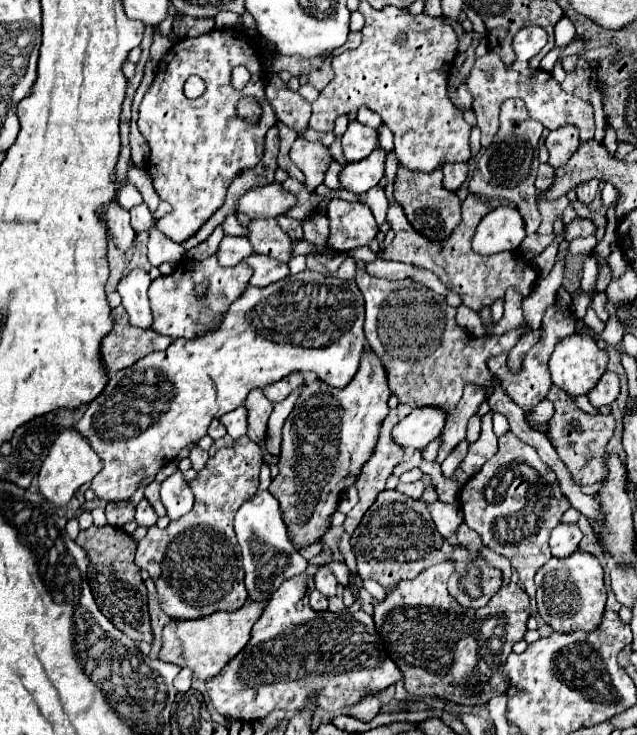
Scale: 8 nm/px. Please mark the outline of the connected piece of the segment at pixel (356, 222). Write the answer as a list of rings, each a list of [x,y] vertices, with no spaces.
[[[332,199],[328,207],[328,219],[330,219],[328,245],[332,245],[338,251],[368,245],[378,233],[378,225],[374,221],[370,207],[362,203]]]

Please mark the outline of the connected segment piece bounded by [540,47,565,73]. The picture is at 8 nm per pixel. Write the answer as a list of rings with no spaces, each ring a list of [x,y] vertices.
[[[559,47],[552,49],[541,61],[540,68],[547,73],[551,73],[556,62],[558,61],[558,57],[560,53],[563,51],[565,47]]]

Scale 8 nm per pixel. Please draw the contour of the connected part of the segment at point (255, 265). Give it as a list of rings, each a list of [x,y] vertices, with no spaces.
[[[250,255],[246,263],[254,269],[254,275],[250,279],[250,285],[254,287],[268,287],[288,275],[288,265],[268,255]]]

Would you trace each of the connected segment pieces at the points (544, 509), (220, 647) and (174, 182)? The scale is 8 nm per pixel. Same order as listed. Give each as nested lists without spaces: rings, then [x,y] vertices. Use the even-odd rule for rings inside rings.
[[[508,431],[498,439],[498,453],[494,457],[490,457],[482,465],[482,469],[476,475],[472,475],[468,479],[468,483],[460,489],[460,507],[464,513],[464,523],[482,537],[482,543],[486,547],[490,547],[498,555],[510,559],[510,563],[518,571],[518,577],[520,577],[526,593],[530,597],[534,597],[534,593],[536,593],[534,575],[550,559],[548,537],[550,537],[552,529],[560,523],[560,517],[564,515],[564,511],[570,509],[568,499],[562,495],[562,491],[558,487],[556,473],[538,457],[534,447],[526,445],[512,431]]]
[[[246,601],[246,605],[236,611],[216,611],[208,617],[198,617],[192,621],[170,621],[162,633],[160,659],[178,667],[190,667],[202,681],[218,675],[218,671],[246,647],[252,637],[252,625],[260,619],[266,603],[268,601]]]
[[[214,29],[214,31],[208,31],[198,37],[180,39],[160,59],[160,69],[156,73],[156,79],[140,103],[138,127],[150,147],[146,171],[152,177],[152,185],[154,185],[158,197],[172,205],[172,213],[164,215],[162,219],[156,221],[156,229],[160,229],[168,239],[172,239],[176,243],[184,243],[186,239],[190,239],[222,207],[230,183],[240,173],[256,167],[258,161],[262,159],[264,135],[278,121],[272,105],[266,101],[264,87],[266,87],[266,75],[264,75],[260,57],[258,57],[256,49],[252,47],[250,39],[238,29]],[[238,65],[244,65],[250,71],[250,81],[246,83],[246,87],[242,91],[236,91],[230,83],[232,69]],[[190,75],[198,75],[206,81],[206,91],[198,99],[188,99],[182,93],[182,85]],[[246,95],[256,97],[264,109],[264,115],[258,125],[246,123],[244,119],[240,119],[236,115],[236,103],[240,97],[246,97]]]

